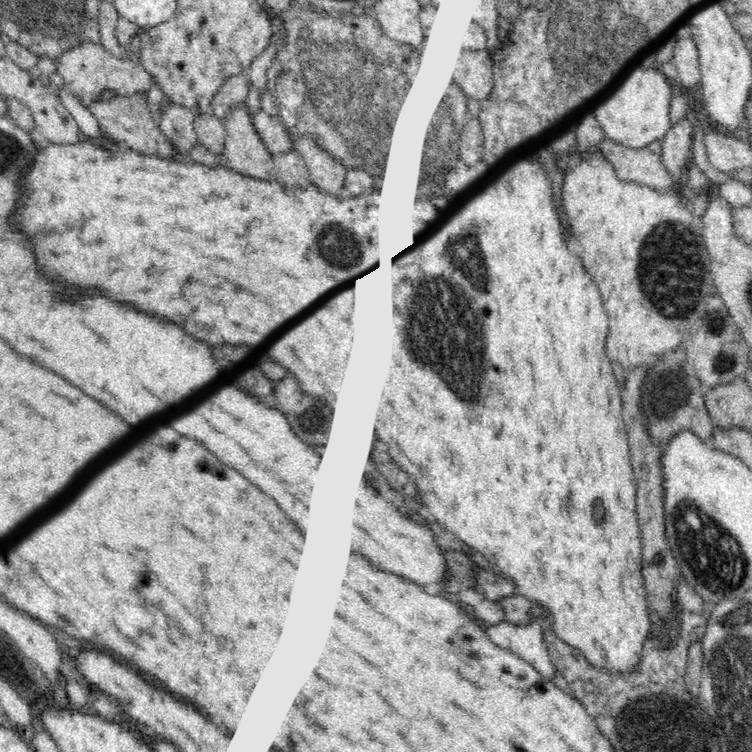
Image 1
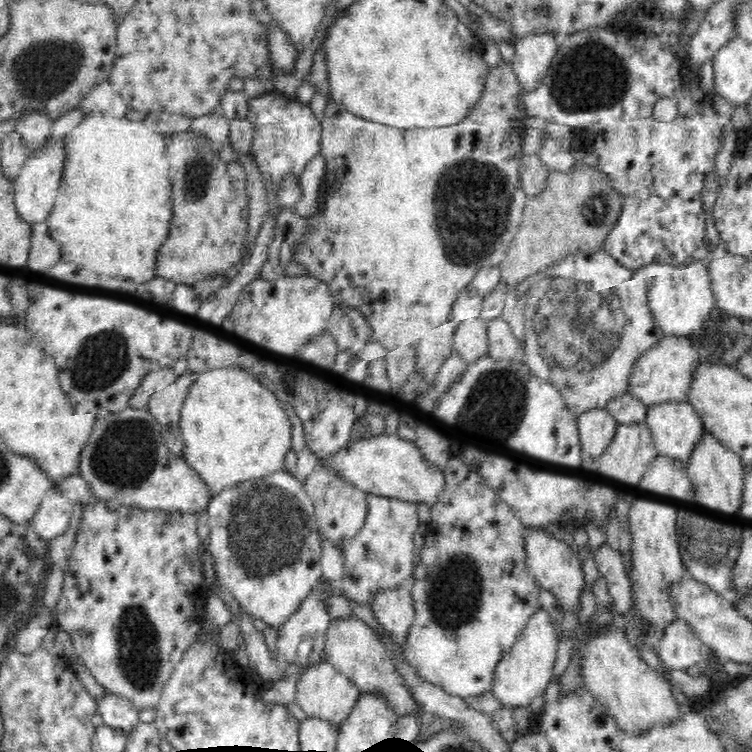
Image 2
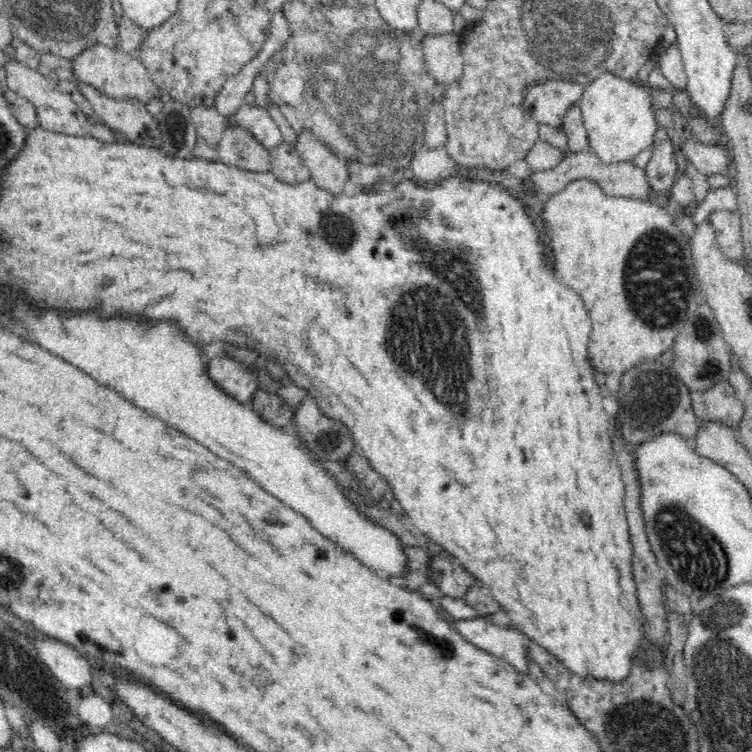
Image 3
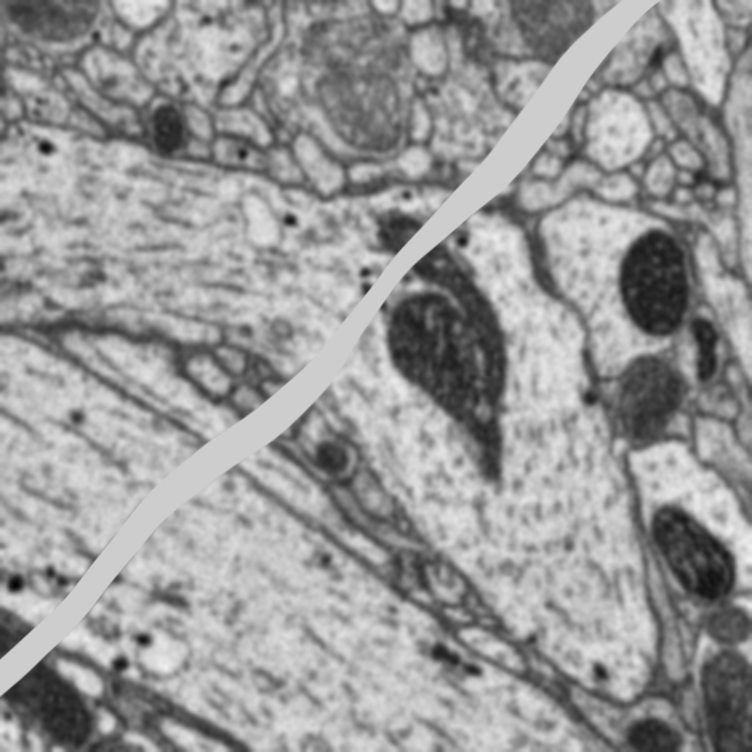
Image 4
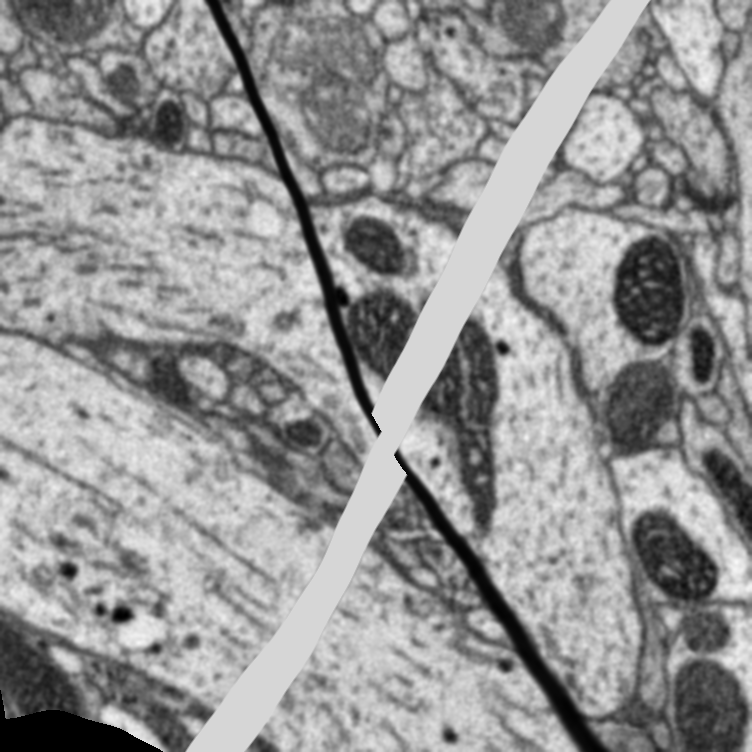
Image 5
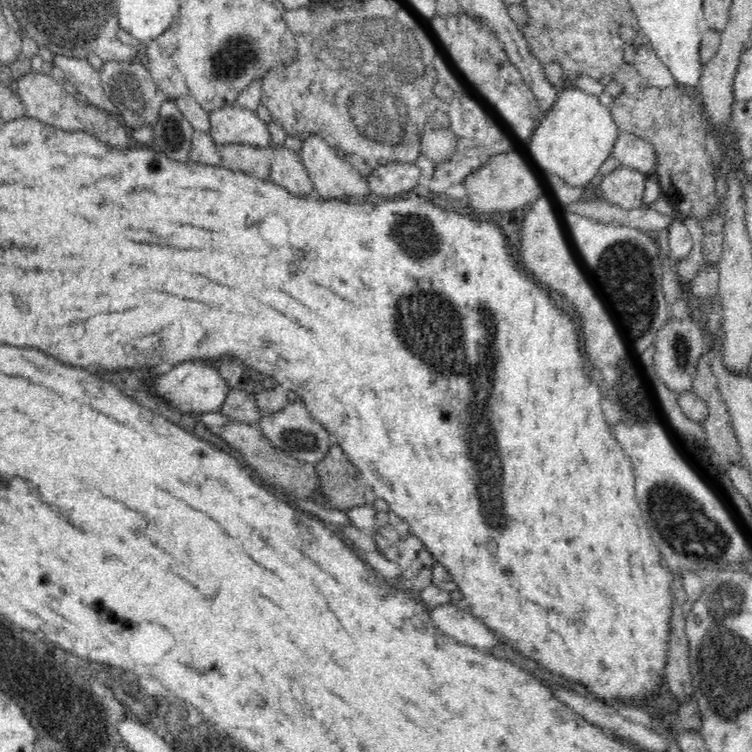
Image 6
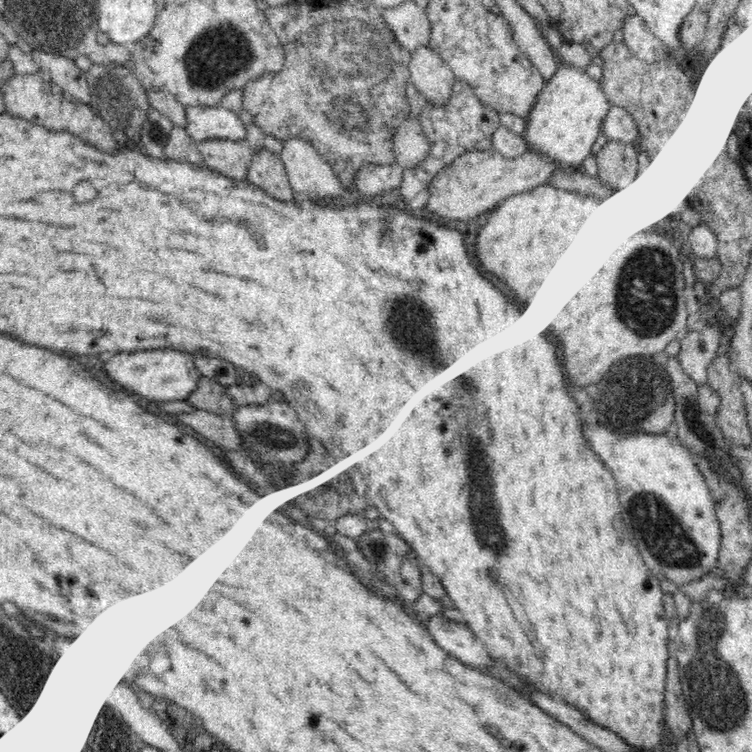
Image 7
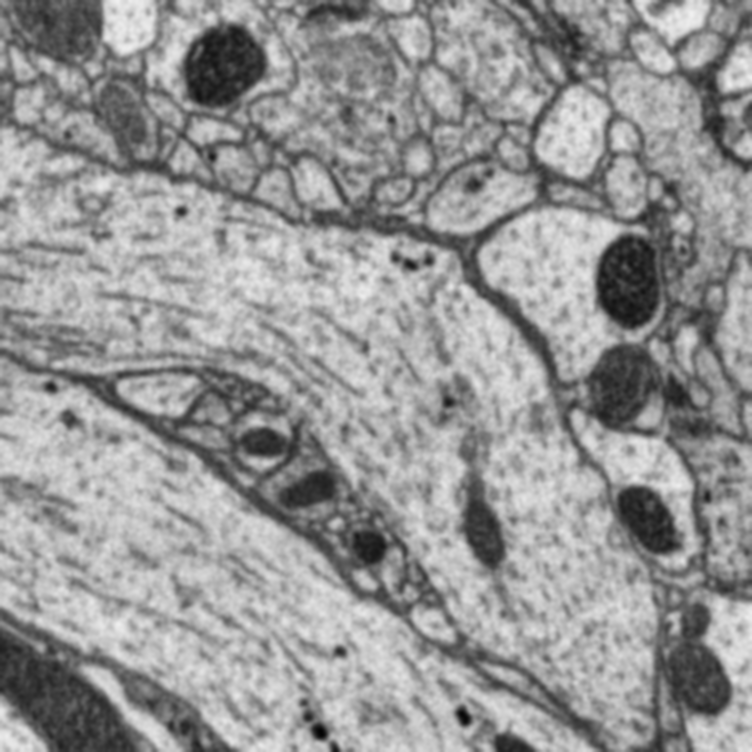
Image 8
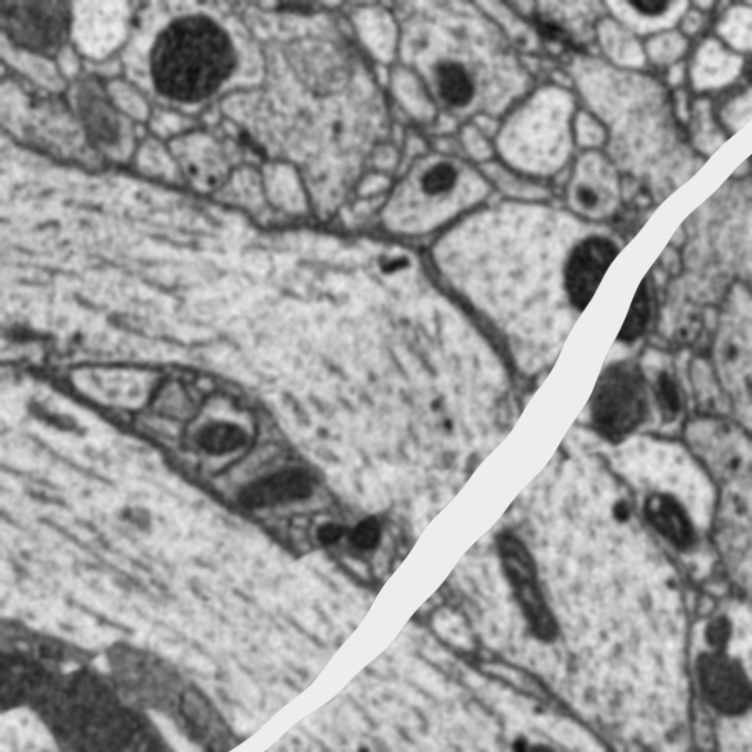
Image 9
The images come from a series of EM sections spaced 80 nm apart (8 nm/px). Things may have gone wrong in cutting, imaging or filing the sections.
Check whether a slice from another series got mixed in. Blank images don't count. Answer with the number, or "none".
2

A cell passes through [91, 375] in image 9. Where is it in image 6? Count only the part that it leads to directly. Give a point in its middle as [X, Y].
[188, 388]

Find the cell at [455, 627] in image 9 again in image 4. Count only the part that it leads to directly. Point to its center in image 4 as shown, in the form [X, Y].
[482, 640]

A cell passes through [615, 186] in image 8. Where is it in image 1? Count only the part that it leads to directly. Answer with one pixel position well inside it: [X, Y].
[677, 147]

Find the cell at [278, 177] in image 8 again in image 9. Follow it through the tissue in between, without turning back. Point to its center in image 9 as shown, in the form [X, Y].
[244, 190]

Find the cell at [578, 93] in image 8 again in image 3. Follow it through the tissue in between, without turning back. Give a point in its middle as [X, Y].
[621, 121]

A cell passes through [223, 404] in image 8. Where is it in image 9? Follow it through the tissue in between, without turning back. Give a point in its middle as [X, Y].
[171, 400]

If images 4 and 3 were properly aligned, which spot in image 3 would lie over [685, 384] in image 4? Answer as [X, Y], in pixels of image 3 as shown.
[682, 382]

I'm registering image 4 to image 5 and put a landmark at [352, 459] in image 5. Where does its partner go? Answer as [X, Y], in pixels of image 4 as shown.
[371, 489]

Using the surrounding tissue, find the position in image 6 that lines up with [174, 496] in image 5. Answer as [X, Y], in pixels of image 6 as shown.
[175, 506]

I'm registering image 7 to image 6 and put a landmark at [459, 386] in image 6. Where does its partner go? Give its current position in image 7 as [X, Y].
[451, 396]

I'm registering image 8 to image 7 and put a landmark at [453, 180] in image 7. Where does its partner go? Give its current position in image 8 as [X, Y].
[463, 191]

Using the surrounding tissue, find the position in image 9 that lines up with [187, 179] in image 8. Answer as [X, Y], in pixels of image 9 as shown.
[159, 172]

